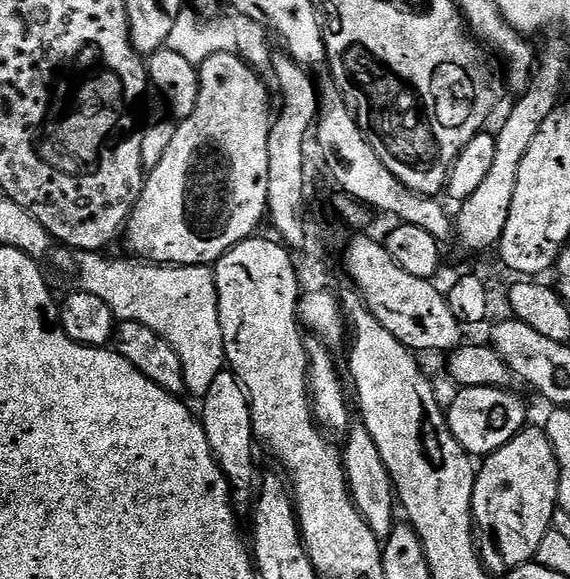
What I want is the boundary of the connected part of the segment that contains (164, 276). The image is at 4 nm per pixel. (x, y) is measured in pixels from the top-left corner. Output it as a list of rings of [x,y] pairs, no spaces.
[[[84,251],[80,254],[77,265],[78,290],[92,293],[99,297],[118,322],[147,325],[152,332],[158,333],[179,355],[183,367],[184,385],[186,392],[195,399],[205,397],[207,390],[225,370],[225,346],[221,322],[218,313],[218,291],[214,272],[208,267],[175,267],[142,263],[139,261],[119,261],[106,259],[107,255],[97,251]]]

